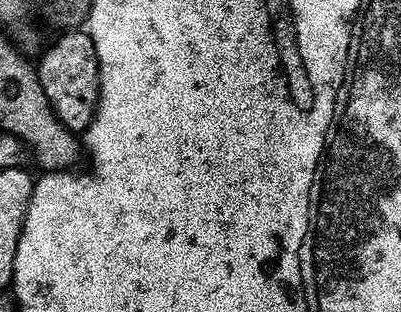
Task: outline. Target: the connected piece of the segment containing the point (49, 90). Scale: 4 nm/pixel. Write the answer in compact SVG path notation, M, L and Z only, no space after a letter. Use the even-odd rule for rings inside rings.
M67 29L60 35L63 36L53 40L37 62L41 89L59 120L69 130L83 133L95 116L95 104L99 100L99 62L86 30Z

